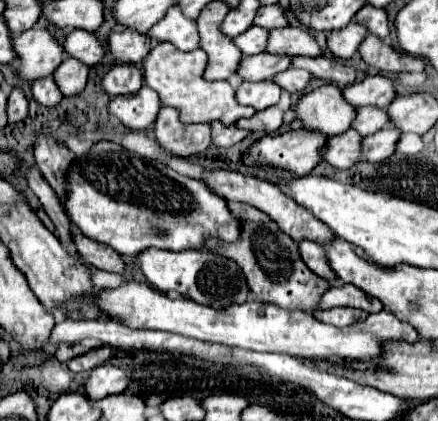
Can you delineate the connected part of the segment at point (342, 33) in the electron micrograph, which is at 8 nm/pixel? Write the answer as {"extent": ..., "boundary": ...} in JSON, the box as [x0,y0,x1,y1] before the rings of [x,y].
{"extent":[328,21,366,59],"boundary":[[[350,21],[344,29],[336,29],[328,33],[328,49],[332,51],[334,57],[338,59],[350,59],[354,55],[354,51],[358,49],[358,45],[364,41],[366,37],[366,27],[362,27],[356,21]]]}

